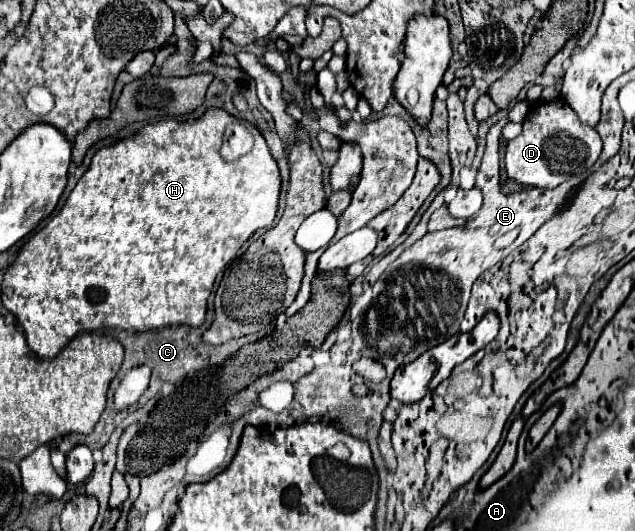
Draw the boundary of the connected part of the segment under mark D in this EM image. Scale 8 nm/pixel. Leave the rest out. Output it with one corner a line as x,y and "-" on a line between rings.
565,100
541,102
533,106
523,122
523,132
507,144
505,168
511,180
537,188
555,188
571,176
589,170
601,154
601,138
595,128
577,120
577,114

